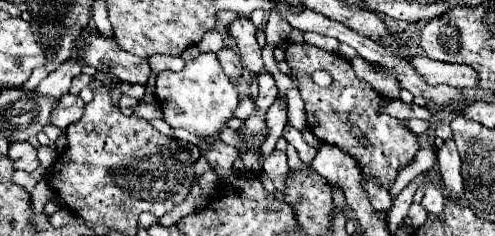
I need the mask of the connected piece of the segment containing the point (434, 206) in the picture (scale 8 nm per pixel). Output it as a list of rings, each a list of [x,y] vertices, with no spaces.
[[[429,183],[427,189],[425,189],[425,197],[423,197],[423,207],[431,213],[431,215],[443,215],[443,191],[441,191],[441,185],[439,183]]]

